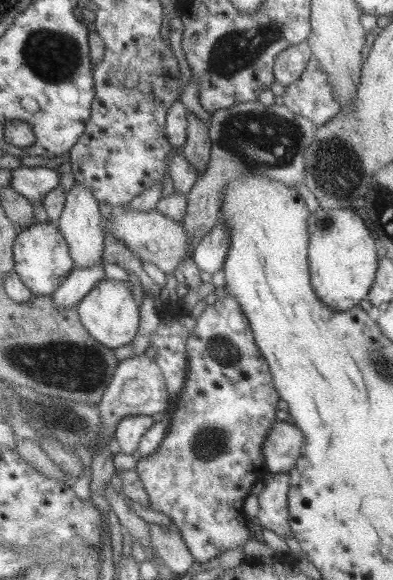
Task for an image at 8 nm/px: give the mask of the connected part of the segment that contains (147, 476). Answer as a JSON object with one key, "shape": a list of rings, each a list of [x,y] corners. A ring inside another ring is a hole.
{"shape":[[[231,295],[222,298],[222,300],[216,299],[213,304],[205,306],[204,310],[202,310],[201,314],[194,322],[194,329],[188,334],[185,347],[186,364],[188,364],[189,367],[188,377],[185,379],[184,387],[180,387],[178,399],[174,401],[176,405],[174,405],[174,409],[172,409],[172,413],[170,413],[170,421],[164,437],[158,444],[158,447],[156,447],[155,452],[144,457],[136,456],[136,468],[134,471],[136,471],[140,482],[142,482],[142,486],[144,486],[144,491],[149,501],[149,509],[155,512],[160,511],[160,513],[168,517],[171,521],[170,527],[180,534],[182,541],[184,541],[190,555],[193,557],[193,561],[197,564],[211,560],[224,551],[242,547],[252,536],[250,533],[251,527],[243,512],[243,501],[250,493],[250,488],[260,480],[263,480],[263,476],[267,473],[261,449],[269,429],[272,429],[272,426],[278,421],[275,417],[275,413],[277,411],[279,396],[272,383],[268,365],[262,358],[254,342],[248,320],[244,317],[244,314],[240,311],[240,306]]]}

